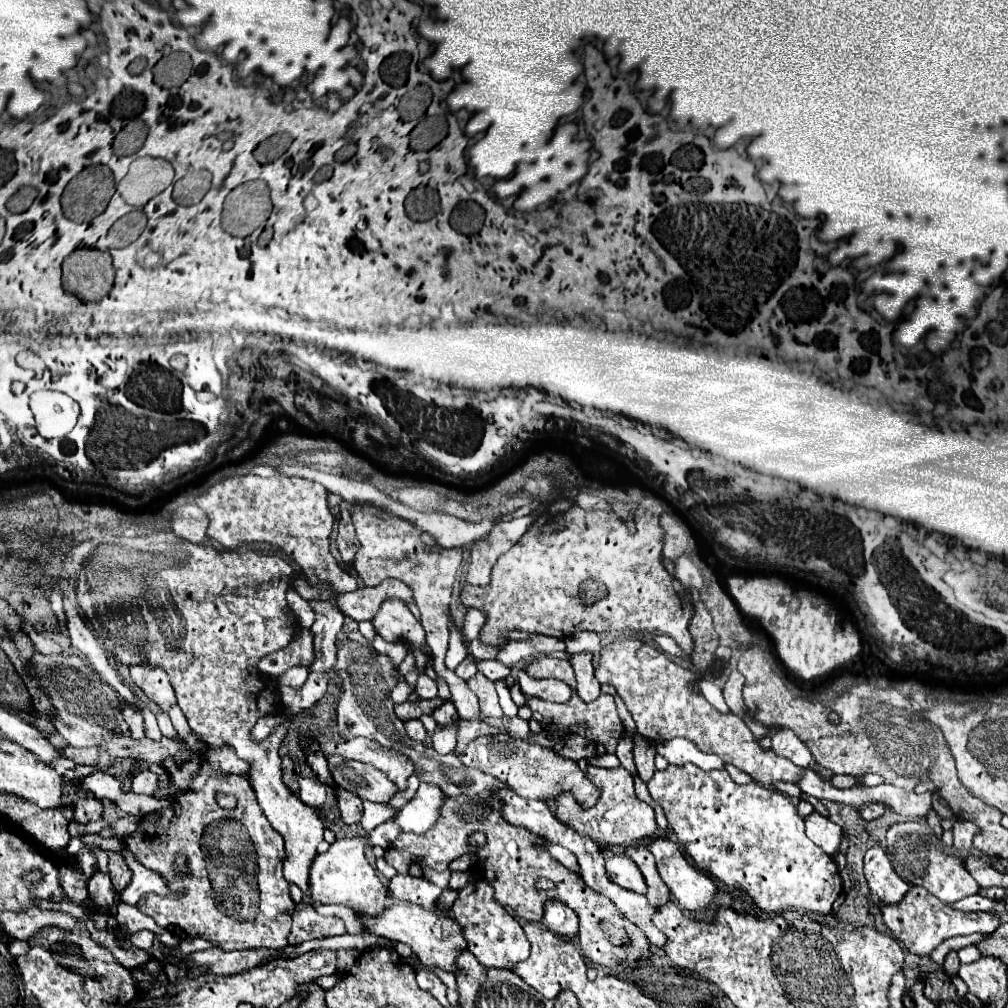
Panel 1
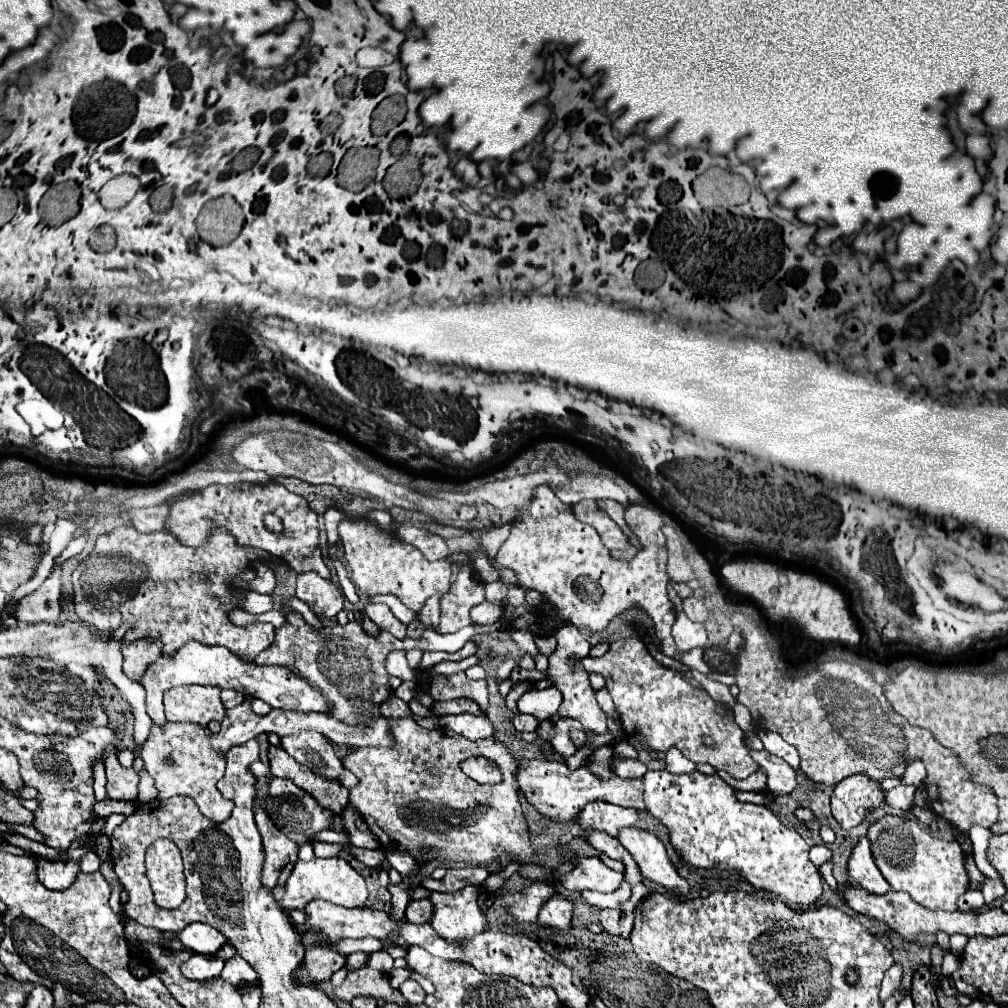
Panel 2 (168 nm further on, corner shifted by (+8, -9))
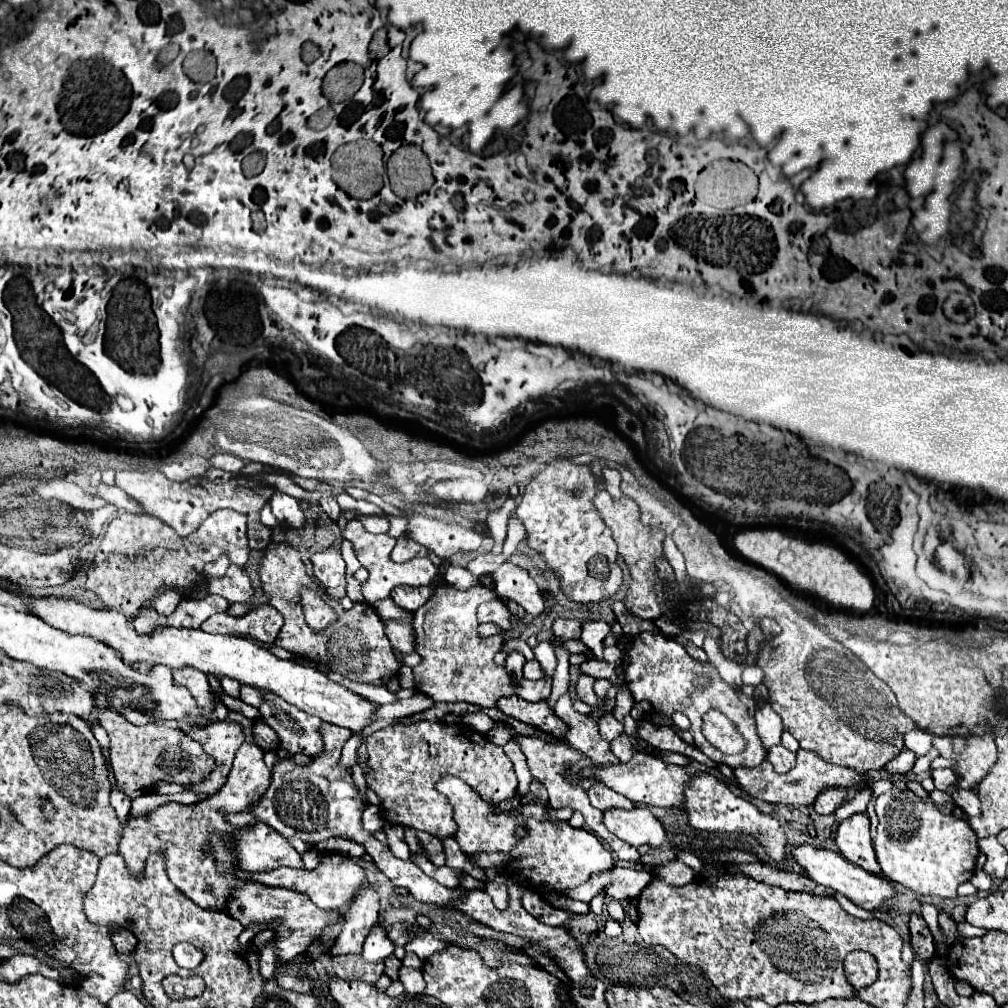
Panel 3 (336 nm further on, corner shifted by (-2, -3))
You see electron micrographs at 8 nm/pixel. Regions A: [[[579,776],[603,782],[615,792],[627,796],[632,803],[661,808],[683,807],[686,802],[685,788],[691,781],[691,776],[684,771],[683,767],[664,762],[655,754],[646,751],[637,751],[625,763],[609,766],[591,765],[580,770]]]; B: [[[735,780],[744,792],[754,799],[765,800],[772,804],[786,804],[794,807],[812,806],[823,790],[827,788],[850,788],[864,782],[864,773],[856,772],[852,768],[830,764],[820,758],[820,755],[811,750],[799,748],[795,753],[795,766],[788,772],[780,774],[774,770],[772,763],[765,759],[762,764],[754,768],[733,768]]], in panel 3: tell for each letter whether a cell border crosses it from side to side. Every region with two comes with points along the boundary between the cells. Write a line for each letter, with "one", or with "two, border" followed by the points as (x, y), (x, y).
A: one
B: one

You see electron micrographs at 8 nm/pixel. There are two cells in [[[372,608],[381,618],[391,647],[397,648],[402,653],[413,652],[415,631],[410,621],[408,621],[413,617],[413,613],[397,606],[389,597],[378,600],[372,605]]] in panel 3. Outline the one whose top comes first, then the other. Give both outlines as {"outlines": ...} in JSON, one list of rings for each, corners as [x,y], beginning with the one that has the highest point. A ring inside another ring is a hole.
{"outlines":[[[[389,597],[378,600],[372,605],[372,608],[374,608],[381,619],[395,619],[408,622],[413,617],[413,613],[404,610],[401,606],[397,606],[392,601],[392,598]]],[[[381,619],[381,621],[391,647],[397,648],[402,653],[414,651],[415,631],[410,621],[395,619]]]]}

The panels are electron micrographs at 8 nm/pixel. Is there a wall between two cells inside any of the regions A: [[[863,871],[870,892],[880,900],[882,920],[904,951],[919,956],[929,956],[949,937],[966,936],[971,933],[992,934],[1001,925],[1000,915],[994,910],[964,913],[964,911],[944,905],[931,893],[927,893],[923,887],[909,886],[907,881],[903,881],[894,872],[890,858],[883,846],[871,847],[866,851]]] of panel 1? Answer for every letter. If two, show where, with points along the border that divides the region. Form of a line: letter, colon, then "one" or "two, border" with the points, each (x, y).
A: two, border (909, 886), (904, 896), (896, 903), (881, 904)

